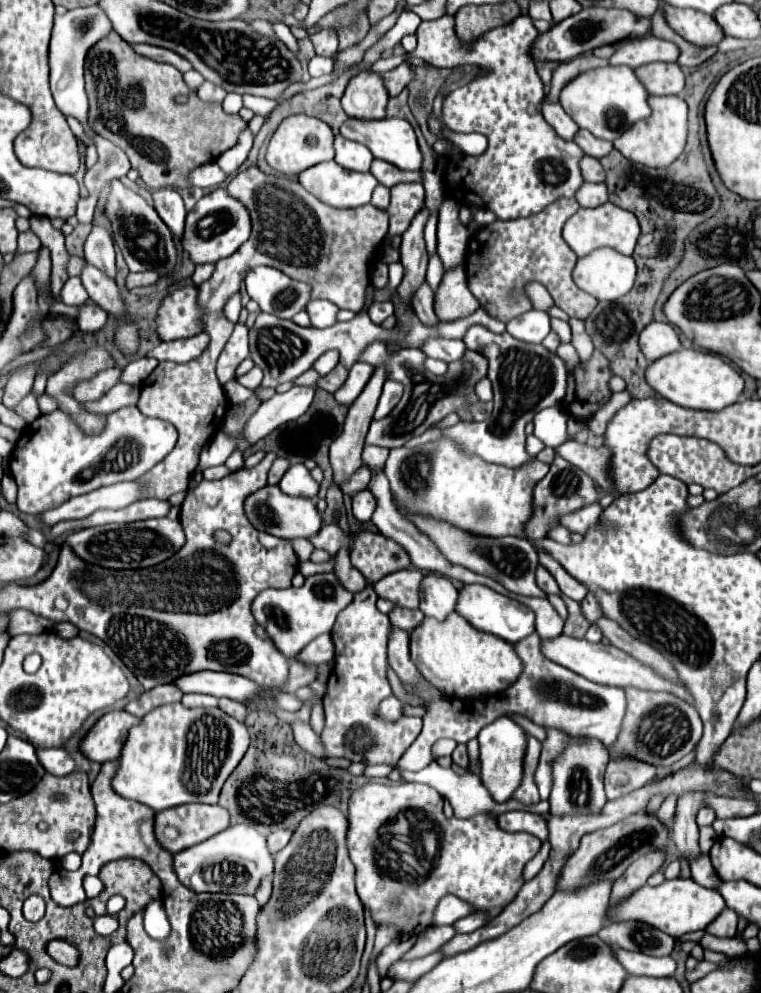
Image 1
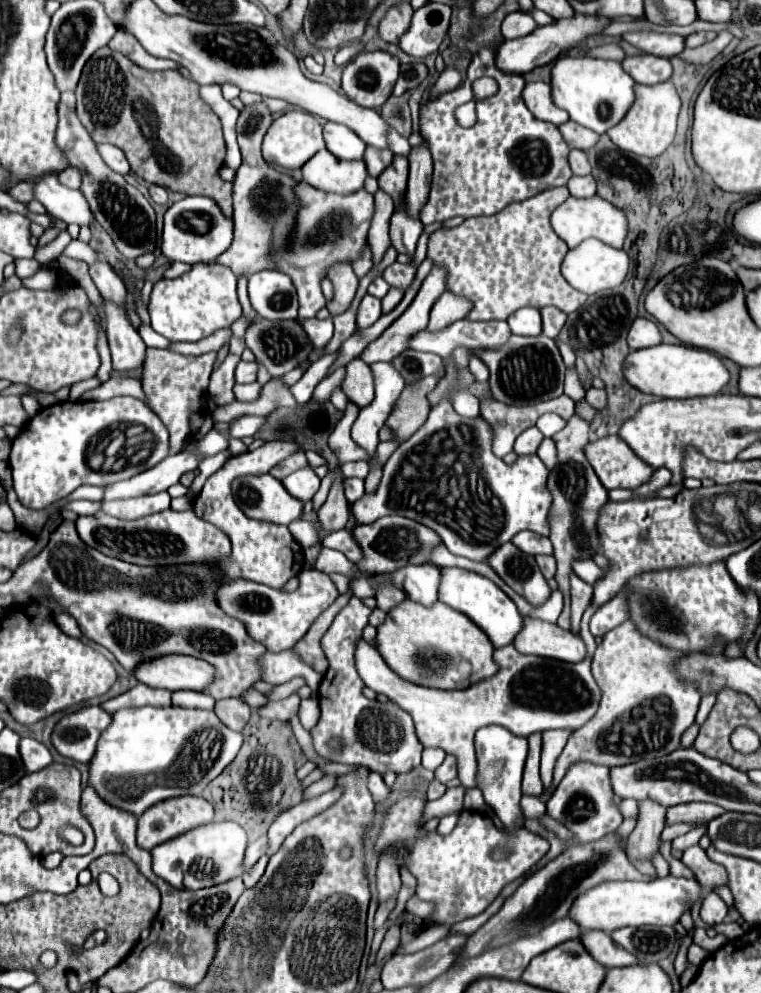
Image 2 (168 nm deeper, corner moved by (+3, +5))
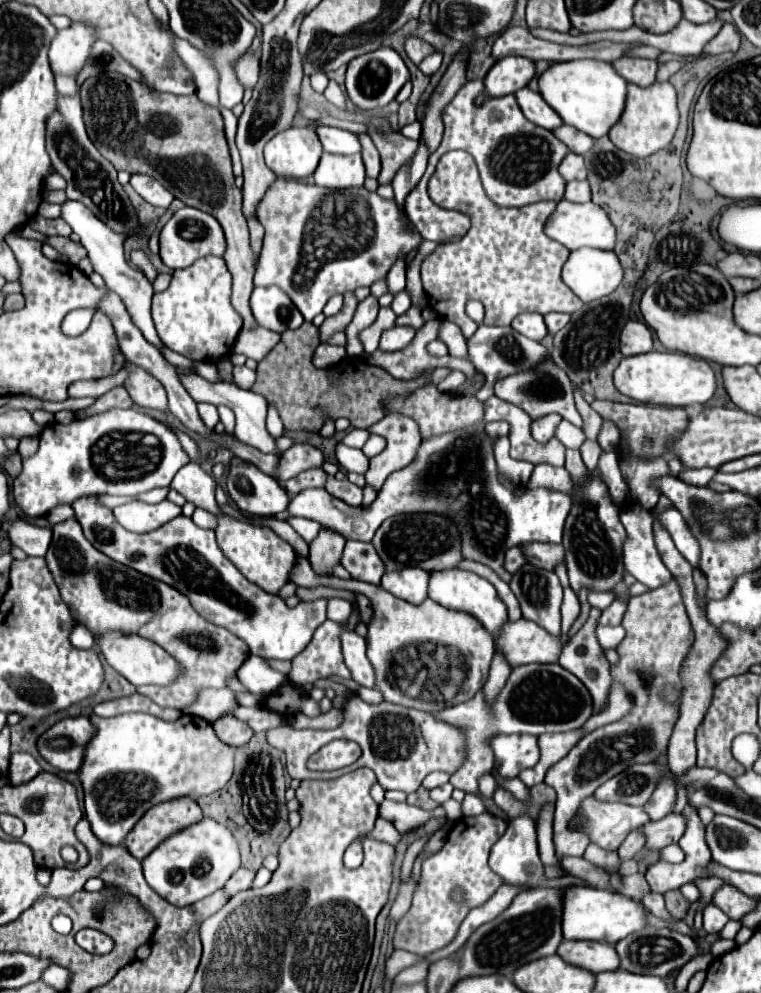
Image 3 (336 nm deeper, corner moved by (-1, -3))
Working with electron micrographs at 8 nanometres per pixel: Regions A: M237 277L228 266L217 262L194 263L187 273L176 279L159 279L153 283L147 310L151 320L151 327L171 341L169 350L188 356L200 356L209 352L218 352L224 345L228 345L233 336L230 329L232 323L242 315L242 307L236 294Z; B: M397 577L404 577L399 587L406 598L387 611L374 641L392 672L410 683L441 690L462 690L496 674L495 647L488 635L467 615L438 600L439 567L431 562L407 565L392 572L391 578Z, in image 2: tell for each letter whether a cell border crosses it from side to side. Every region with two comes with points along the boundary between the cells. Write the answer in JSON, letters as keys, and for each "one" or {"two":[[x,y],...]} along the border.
{"A":{"two":[[229,328],[220,328],[212,334],[197,340],[171,342]]},"B":{"two":[[406,598],[424,605],[430,605],[438,600]]}}

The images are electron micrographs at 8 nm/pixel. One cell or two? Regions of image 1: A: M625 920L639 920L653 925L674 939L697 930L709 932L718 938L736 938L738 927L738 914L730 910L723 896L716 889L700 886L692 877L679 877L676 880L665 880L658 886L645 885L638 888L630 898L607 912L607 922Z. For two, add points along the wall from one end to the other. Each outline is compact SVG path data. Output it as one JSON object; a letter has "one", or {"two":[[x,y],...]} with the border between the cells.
{"A":{"two":[[727,906],[715,918],[706,930]]}}

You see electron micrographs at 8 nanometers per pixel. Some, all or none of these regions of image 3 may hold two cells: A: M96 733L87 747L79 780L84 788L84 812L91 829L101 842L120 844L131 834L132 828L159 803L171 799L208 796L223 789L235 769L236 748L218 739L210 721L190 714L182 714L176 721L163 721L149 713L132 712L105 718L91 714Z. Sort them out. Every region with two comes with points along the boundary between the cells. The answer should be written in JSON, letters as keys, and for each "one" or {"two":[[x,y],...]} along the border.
{"A":"one"}

